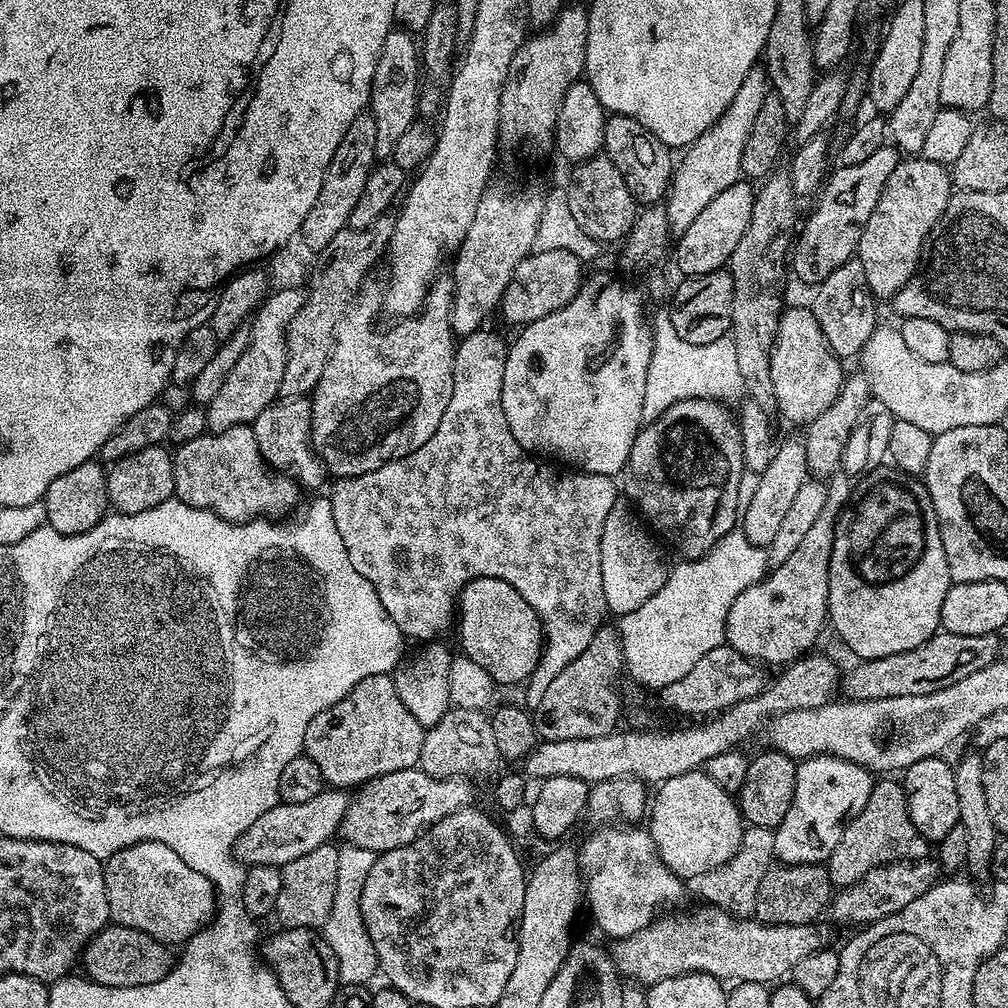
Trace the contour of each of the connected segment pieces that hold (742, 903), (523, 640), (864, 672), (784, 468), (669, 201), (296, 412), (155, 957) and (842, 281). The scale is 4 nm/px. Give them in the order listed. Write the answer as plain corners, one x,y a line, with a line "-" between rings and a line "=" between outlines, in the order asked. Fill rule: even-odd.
745,827
740,845
736,853
722,866
714,866
714,870
706,870
706,874
698,874
690,882
690,892
701,896
701,901
713,908
721,908
731,916
752,918
756,914
758,902
758,885
766,875
766,870
774,863
774,831
771,828
=
485,576
468,581
458,597
458,628
459,624
459,651
478,662
497,685
525,683
538,666
544,650
544,631
530,602
510,582
=
940,630
935,636
931,636
922,646
914,650
906,650
902,654
890,654
886,658
874,658
873,660
860,660
842,676
842,692
850,700
873,700
874,698
906,698
910,694
934,694
934,690
942,690
954,682
962,682
962,678
974,674
974,670
982,670
990,666
1001,655
1000,639
996,634
978,634
967,636
966,634
950,634
=
803,439
779,441
778,447
773,451
770,466
755,477
752,486
752,497
742,508
742,535
745,540
758,548
767,549
774,542
774,534
778,534
778,525
786,515
790,502
802,490
805,480
810,473
806,462
806,450
-
744,524
744,528
743,528
=
753,66
746,78
742,78
742,86
738,86
738,94
734,94
728,109
710,130
688,145
681,160
679,157
664,204
669,233
685,232
690,222
694,222
694,218
698,218
698,214
702,214
726,186
734,186
734,182
742,179
742,149
746,146
746,134
750,134
750,126
754,126
754,118
769,95
768,72
762,66
=
293,396
277,399
275,404
270,404
266,410
262,410
262,414
258,414
258,418
252,421
250,427
260,451
260,459
266,462
269,469
289,476
304,490
323,486
326,469
324,463
312,448
312,405
305,397
=
113,923
104,928
92,939
82,953
83,975
102,986
111,988
133,988
134,986
150,986
164,977
173,966
173,949
160,940
150,938
150,934
142,934
142,930
123,928
=
853,258
847,260
842,266
838,266
838,270
834,270
830,278
823,280
815,292
816,297
810,301
810,307
814,318
818,318
818,326
822,326
822,334
832,353
841,358
859,357
870,334
878,327
877,301
866,282
866,274
862,270
860,259

